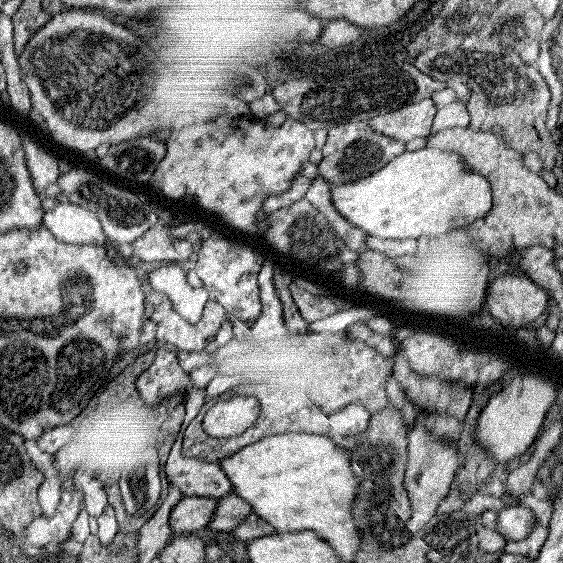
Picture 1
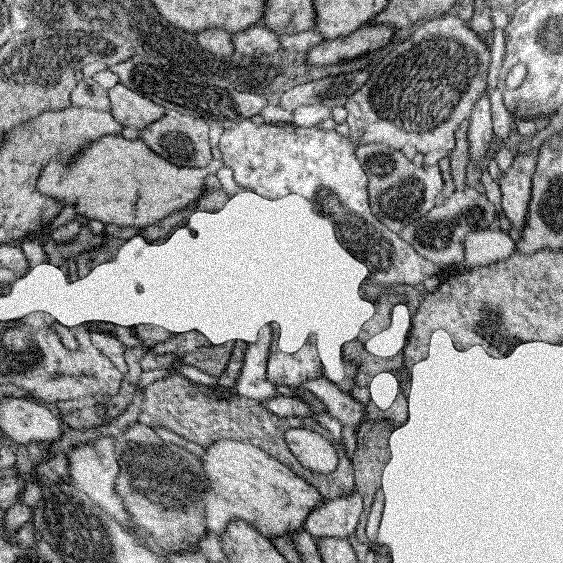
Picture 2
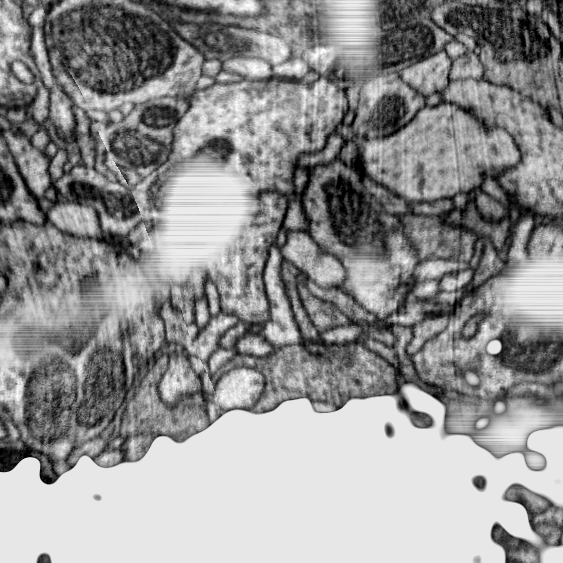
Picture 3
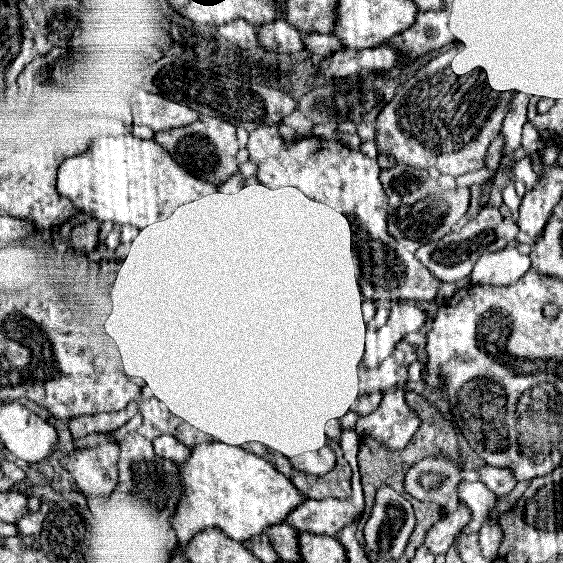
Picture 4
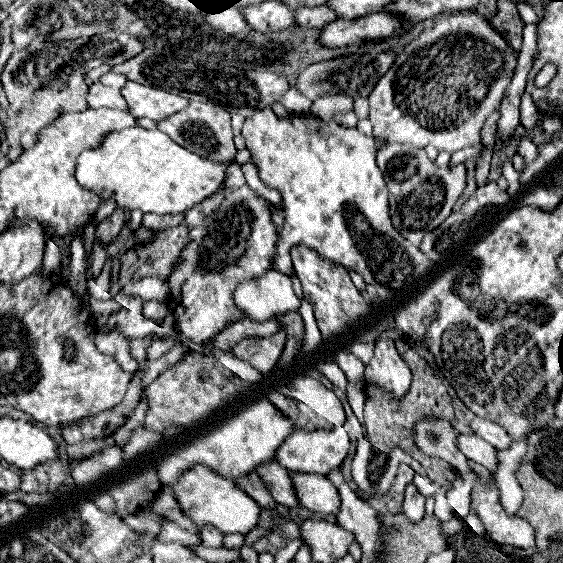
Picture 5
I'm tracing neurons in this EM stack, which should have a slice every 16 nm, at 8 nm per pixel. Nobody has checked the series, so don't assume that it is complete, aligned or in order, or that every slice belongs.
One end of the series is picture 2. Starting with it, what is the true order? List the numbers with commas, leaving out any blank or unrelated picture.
2, 3, 5, 1, 4

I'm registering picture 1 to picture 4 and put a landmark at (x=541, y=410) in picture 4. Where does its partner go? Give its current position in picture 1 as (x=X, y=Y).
(x=21, y=368)

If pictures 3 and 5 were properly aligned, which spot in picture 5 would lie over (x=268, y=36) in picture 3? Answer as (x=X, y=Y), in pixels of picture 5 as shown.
(x=319, y=67)

